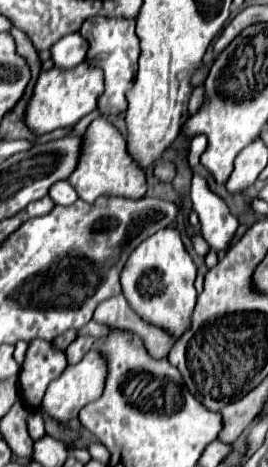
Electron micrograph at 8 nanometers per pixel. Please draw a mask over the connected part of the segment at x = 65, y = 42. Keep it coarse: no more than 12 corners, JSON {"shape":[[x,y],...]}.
{"shape":[[79,33],[51,47],[53,65],[71,69],[85,59],[87,41]]}

